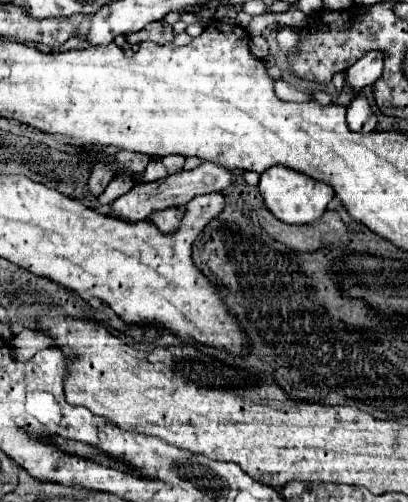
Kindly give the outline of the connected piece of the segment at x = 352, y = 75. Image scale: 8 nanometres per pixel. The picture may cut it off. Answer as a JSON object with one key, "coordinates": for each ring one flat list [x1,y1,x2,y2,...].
{"coordinates":[[371,52,347,68,345,82,353,92,359,92,371,86,375,80,379,80,381,70,383,70,383,54]]}

